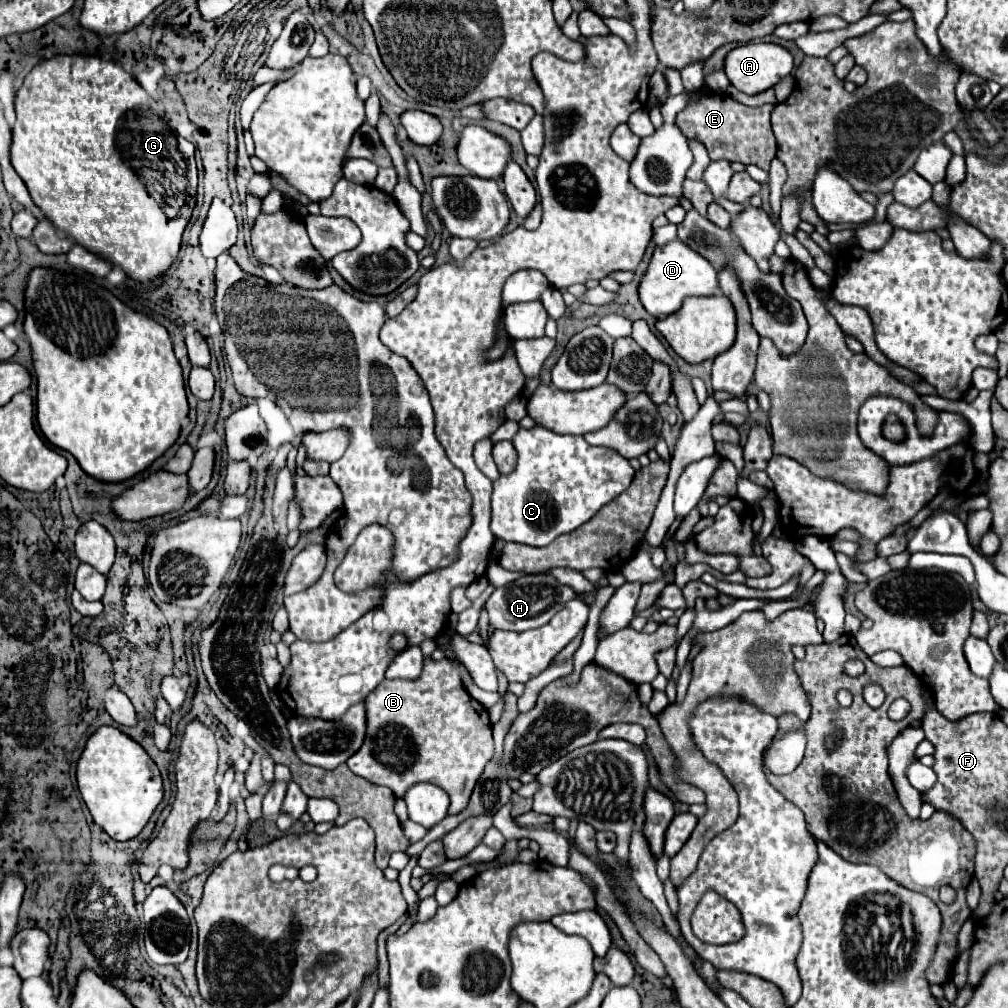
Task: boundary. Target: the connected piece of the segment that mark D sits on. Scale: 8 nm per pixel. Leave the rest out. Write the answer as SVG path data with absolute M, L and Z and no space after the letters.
M671 240L663 246L655 246L651 262L639 282L639 300L651 316L665 318L677 312L687 296L713 296L717 290L717 270L681 240Z

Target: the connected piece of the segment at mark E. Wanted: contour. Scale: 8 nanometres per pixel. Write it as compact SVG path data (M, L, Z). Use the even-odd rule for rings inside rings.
M721 92L697 94L697 98L691 100L677 114L677 126L687 138L693 138L705 144L711 160L741 162L745 166L755 164L761 170L769 170L769 164L777 152L777 144L775 144L771 122L769 122L771 110L773 110L771 104L765 104L759 108L743 106L735 102L731 96L721 94Z

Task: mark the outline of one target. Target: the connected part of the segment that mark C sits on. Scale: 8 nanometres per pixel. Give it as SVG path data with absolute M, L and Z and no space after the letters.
M533 426L529 430L521 428L511 442L519 456L517 466L511 474L499 476L493 482L493 496L491 496L491 532L495 538L503 542L547 546L557 536L569 534L581 524L585 524L589 518L593 518L593 514L599 508L603 508L615 496L627 490L635 476L635 470L631 468L629 460L621 458L617 452L609 448L589 446L583 440L583 436L563 436L541 426Z

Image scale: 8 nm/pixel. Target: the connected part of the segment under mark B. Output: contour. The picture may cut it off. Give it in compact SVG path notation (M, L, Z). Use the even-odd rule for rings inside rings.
M425 656L419 678L385 678L367 696L367 738L361 750L347 760L347 766L353 774L391 788L397 796L419 782L437 784L451 798L449 814L459 814L469 804L471 792L491 758L489 714L465 692L457 664L447 658L435 662Z

